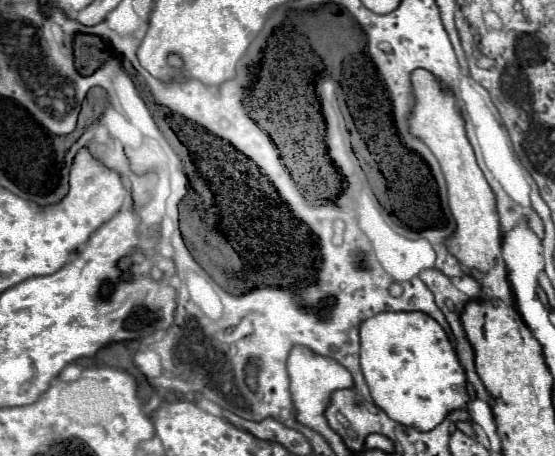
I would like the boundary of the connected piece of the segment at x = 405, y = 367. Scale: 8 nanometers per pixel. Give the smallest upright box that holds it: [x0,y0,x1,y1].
[360,311,468,431]

